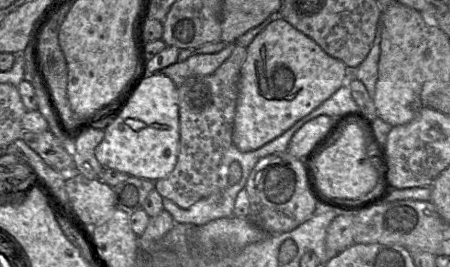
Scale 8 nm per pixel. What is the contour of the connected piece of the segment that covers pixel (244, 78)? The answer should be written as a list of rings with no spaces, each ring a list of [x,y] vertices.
[[[277,16],[247,47],[240,70],[233,144],[249,152],[271,142],[345,84],[346,65]]]

